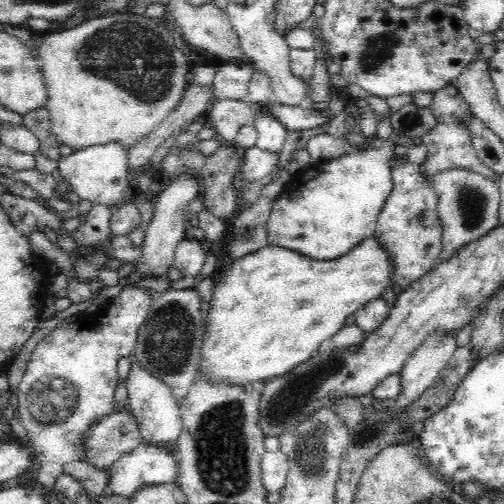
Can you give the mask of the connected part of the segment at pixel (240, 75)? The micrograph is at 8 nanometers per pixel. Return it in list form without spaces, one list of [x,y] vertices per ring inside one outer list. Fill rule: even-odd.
[[[236,60],[216,61],[213,79],[214,99],[248,99],[249,82],[254,66]]]

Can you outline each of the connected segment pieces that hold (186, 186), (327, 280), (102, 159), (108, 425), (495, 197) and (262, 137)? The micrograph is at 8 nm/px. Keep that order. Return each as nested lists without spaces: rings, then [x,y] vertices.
[[[180,174],[165,190],[156,195],[156,203],[153,205],[153,217],[151,222],[144,229],[145,236],[141,246],[141,257],[137,260],[135,271],[140,272],[142,276],[153,276],[153,278],[160,278],[165,276],[170,267],[174,264],[174,254],[176,247],[185,237],[185,225],[188,222],[185,210],[188,210],[189,202],[200,202],[202,195],[202,187],[200,186],[200,177],[198,174]]]
[[[373,236],[364,238],[348,254],[328,261],[313,261],[280,246],[268,244],[260,250],[250,252],[233,261],[210,300],[206,316],[206,332],[200,346],[200,368],[195,381],[209,384],[236,386],[262,383],[287,374],[298,364],[307,362],[326,339],[345,324],[346,318],[361,310],[372,299],[382,298],[386,288],[393,288],[389,282],[389,257],[377,244]]]
[[[108,142],[98,146],[89,146],[82,150],[73,151],[68,156],[60,156],[57,160],[57,169],[62,180],[71,188],[73,197],[89,200],[93,205],[104,204],[119,209],[122,203],[131,198],[128,185],[127,152],[122,145]]]
[[[117,409],[108,417],[99,418],[92,427],[83,460],[98,470],[110,470],[124,453],[142,444],[136,419],[129,410]]]
[[[460,167],[445,168],[443,171],[422,173],[429,188],[436,193],[436,214],[443,227],[443,252],[438,262],[450,258],[460,247],[472,239],[479,239],[481,235],[488,234],[498,223],[498,204],[500,193],[498,181],[484,177],[476,171],[460,169]]]
[[[271,102],[254,105],[252,124],[257,130],[257,146],[279,156],[288,129],[271,113]]]

